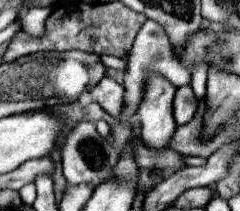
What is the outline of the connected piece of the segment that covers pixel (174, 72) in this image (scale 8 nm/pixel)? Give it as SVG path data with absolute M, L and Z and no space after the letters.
M147 20L143 24L143 28L139 30L127 60L129 60L129 68L125 72L125 84L123 84L125 86L125 114L135 114L137 112L137 106L139 106L141 96L143 96L143 80L151 72L163 74L175 86L185 86L185 84L191 82L191 78L189 78L191 72L177 60L175 48L171 46L171 42L167 38L167 32L163 32L163 26L155 24L155 20Z

